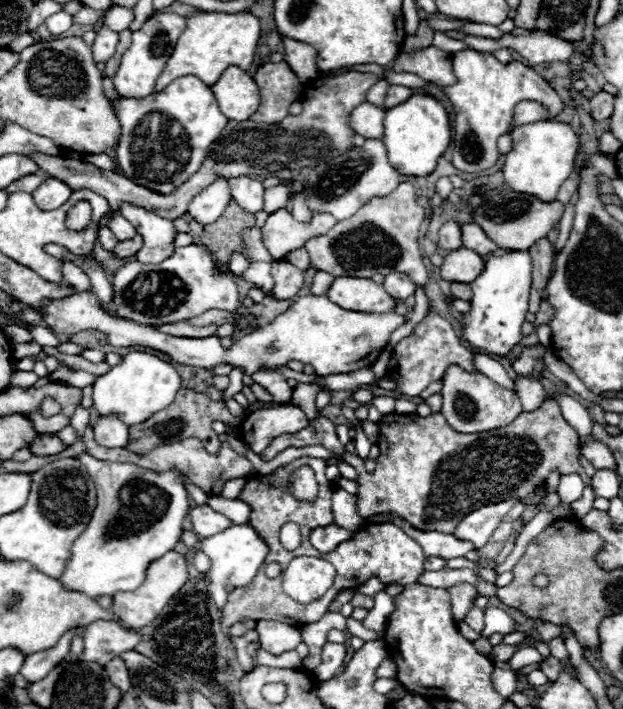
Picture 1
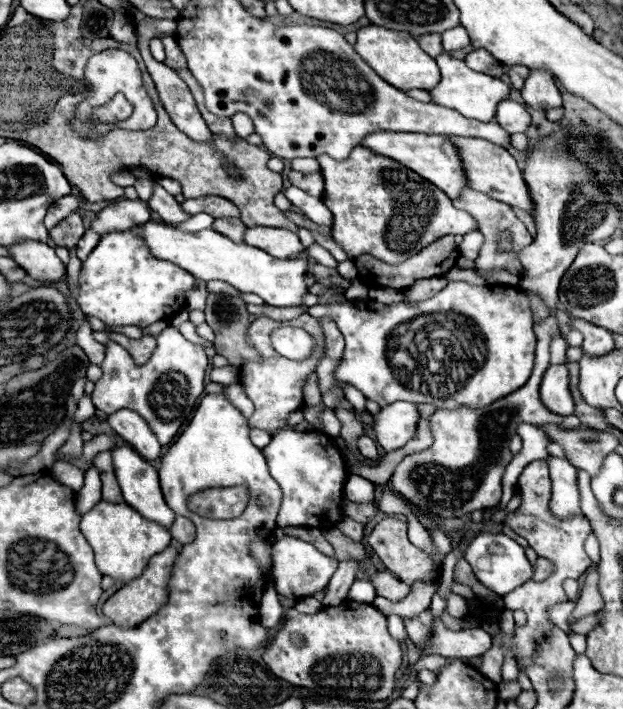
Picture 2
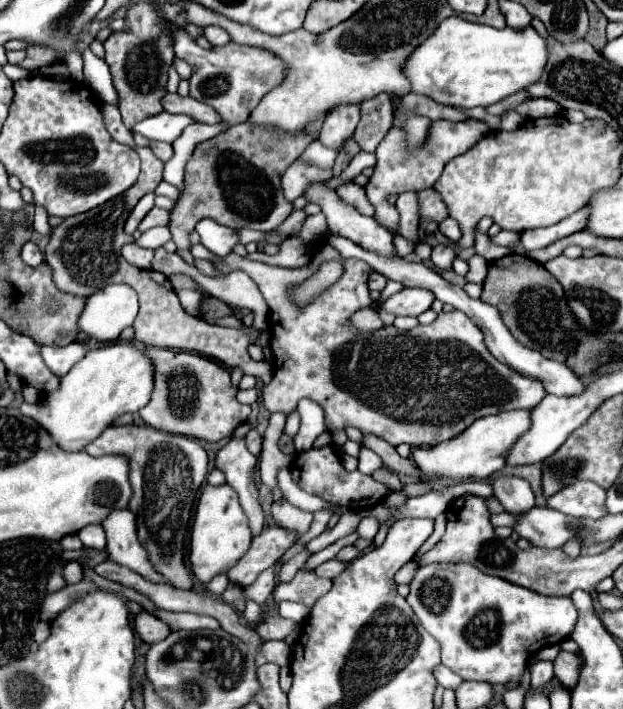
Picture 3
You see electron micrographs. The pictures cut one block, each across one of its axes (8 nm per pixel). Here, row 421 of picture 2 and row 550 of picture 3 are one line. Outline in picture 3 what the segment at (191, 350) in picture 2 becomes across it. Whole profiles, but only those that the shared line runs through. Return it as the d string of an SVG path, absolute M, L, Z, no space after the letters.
M112 426L106 428L86 452L90 456L116 454L128 458L132 498L128 510L136 516L138 540L148 552L150 564L176 588L192 588L192 574L184 562L188 524L192 518L198 490L208 474L208 456L194 438L160 432L150 426Z

